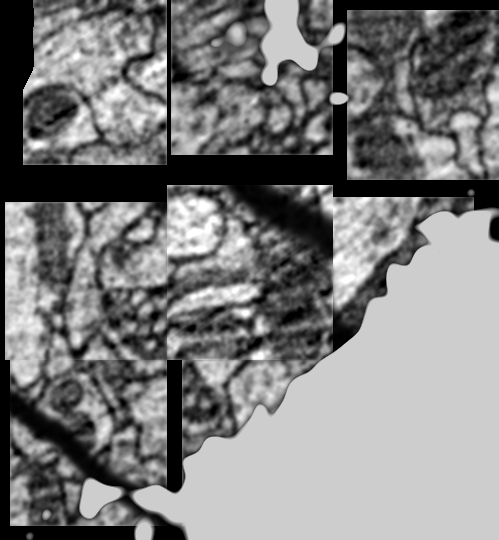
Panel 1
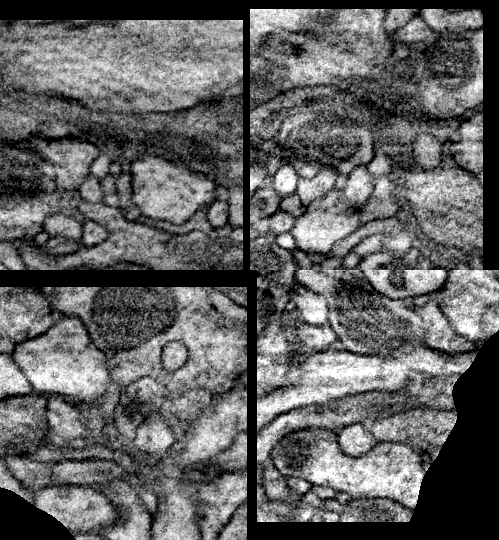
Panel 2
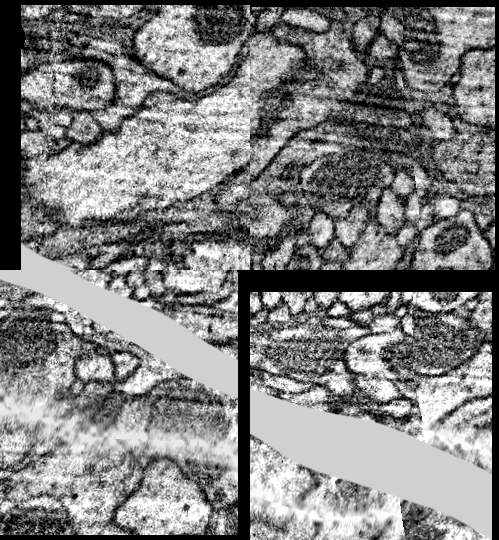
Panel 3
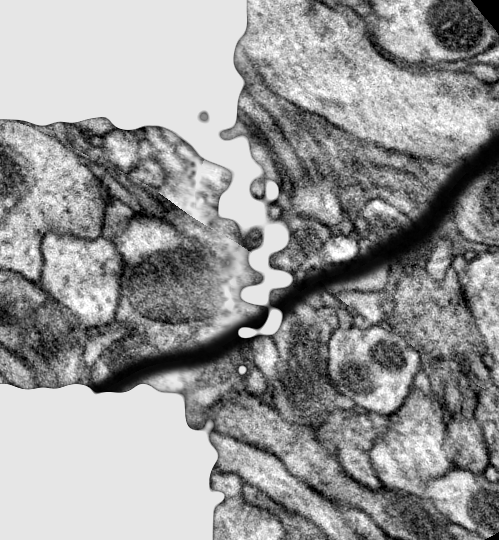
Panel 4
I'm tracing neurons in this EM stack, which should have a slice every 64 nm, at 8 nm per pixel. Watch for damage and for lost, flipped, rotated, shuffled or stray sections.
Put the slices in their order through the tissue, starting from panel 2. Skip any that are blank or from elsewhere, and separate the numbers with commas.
2, 3, 4, 1

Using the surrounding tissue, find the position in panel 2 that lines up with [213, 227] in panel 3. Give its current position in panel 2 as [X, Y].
[168, 146]

